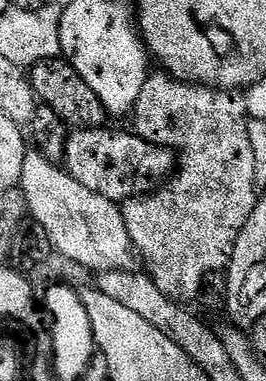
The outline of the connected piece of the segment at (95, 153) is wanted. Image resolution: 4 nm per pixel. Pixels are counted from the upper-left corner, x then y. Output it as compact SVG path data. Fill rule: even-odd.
M77 130L72 133L74 136L66 139L63 164L75 182L103 198L118 202L144 198L166 183L175 168L175 156L170 149L160 148L129 130L114 136L107 131Z

